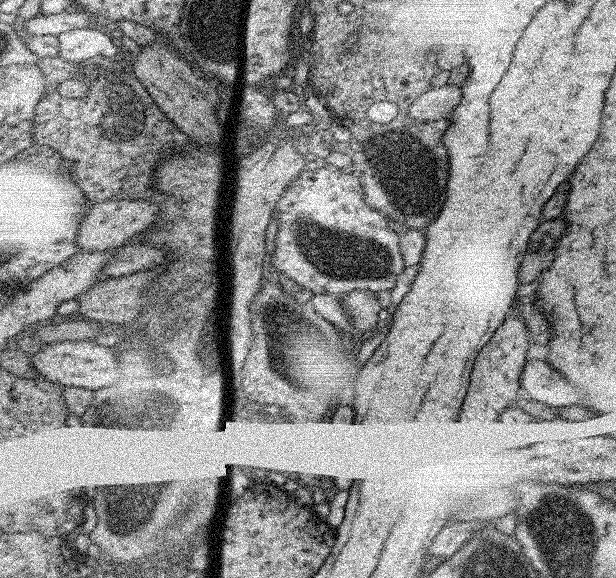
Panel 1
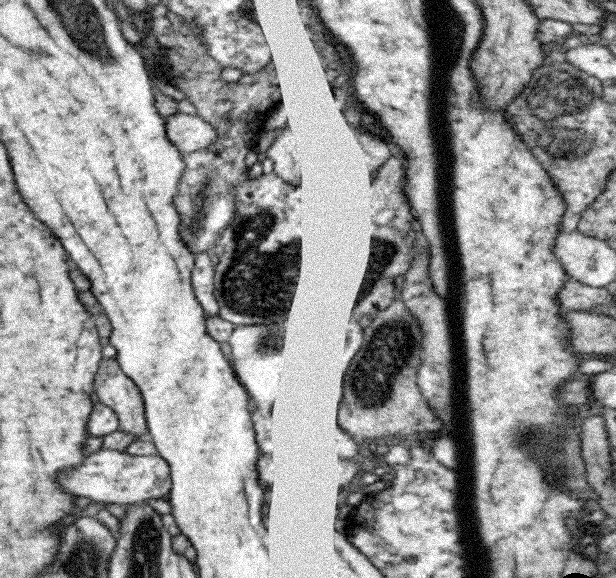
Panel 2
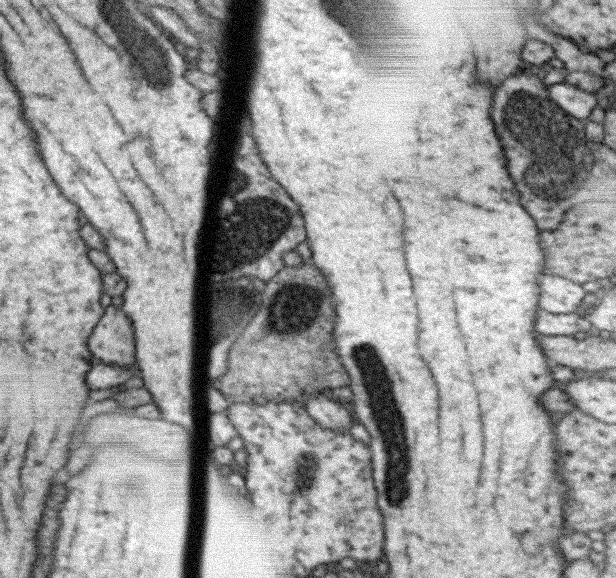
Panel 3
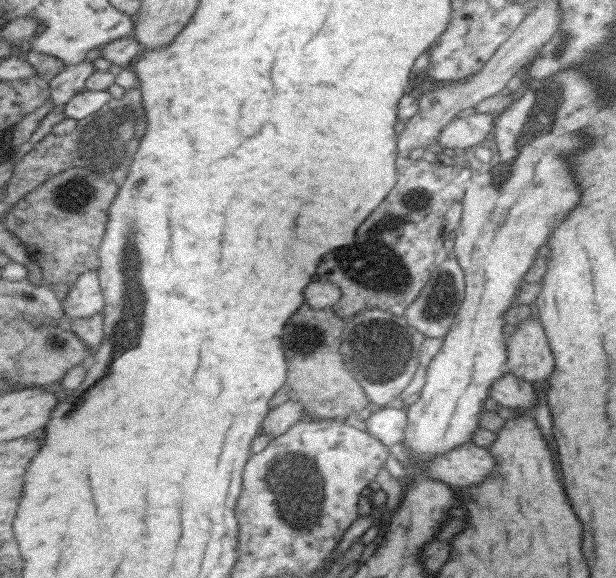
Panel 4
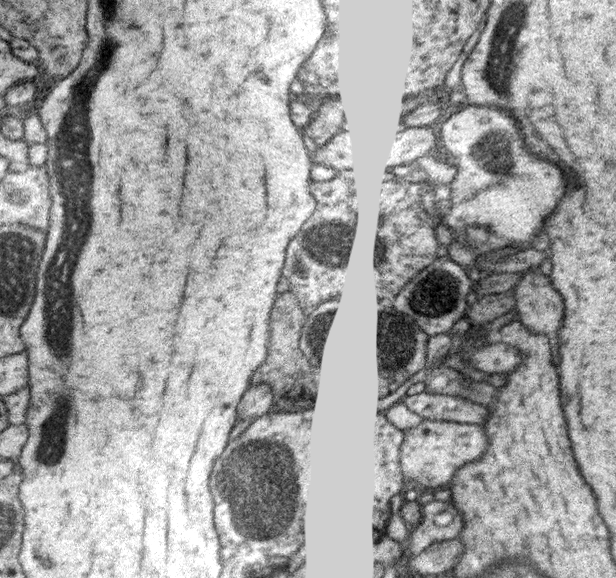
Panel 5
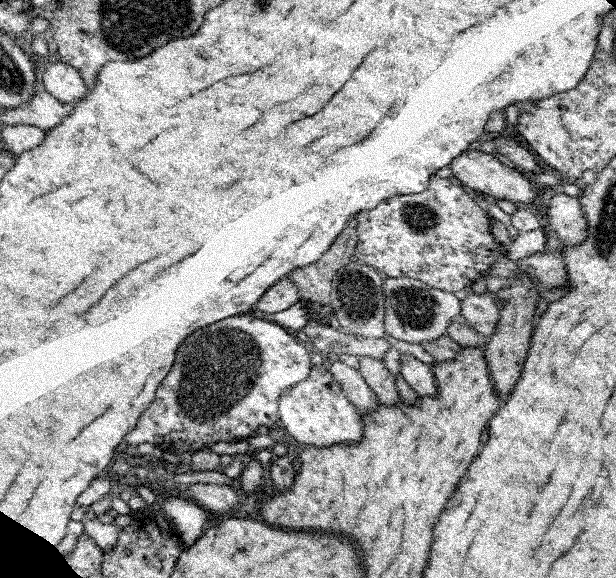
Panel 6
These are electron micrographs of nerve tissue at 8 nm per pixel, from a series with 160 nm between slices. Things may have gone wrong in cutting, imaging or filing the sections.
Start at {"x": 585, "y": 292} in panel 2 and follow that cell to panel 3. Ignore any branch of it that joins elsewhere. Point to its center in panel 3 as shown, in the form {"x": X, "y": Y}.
{"x": 547, "y": 324}

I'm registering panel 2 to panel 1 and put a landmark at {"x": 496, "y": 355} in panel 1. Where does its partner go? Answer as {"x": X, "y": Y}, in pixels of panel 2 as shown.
{"x": 127, "y": 401}

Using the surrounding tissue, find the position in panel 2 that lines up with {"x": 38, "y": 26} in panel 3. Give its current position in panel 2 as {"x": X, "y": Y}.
{"x": 20, "y": 68}

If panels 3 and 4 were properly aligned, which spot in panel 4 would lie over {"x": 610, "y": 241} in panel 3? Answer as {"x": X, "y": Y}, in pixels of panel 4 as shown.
{"x": 52, "y": 216}

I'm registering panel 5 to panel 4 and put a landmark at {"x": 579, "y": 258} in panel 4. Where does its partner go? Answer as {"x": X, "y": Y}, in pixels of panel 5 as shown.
{"x": 606, "y": 238}

